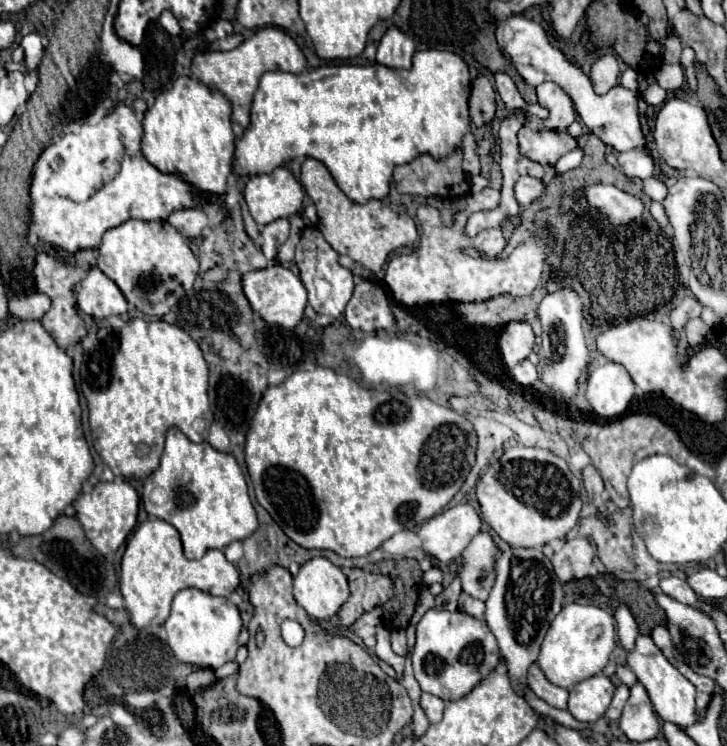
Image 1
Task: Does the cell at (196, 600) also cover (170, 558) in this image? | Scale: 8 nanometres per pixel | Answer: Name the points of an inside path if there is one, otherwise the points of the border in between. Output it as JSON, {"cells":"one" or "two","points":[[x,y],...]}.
{"cells":"two","points":[[162,629],[164,622],[170,615],[174,596],[184,588],[197,588],[212,596],[230,598]]}

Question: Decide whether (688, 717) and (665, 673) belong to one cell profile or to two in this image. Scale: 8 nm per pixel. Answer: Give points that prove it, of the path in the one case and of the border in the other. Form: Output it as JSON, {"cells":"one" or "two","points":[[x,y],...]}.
{"cells":"one","points":[[677,695]]}

